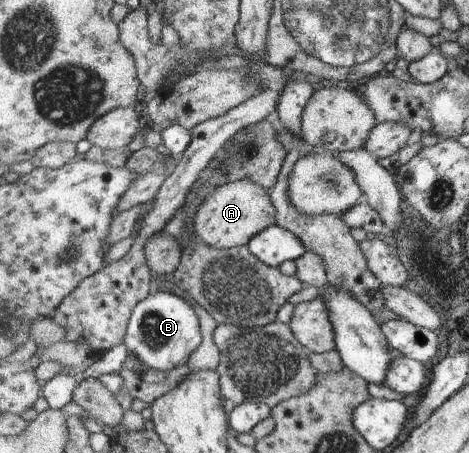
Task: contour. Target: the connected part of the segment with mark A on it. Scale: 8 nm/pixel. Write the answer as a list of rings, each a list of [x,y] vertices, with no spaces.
[[[241,179],[219,187],[200,206],[196,216],[198,237],[214,248],[245,246],[256,234],[276,224],[277,210],[267,191],[250,179]]]

